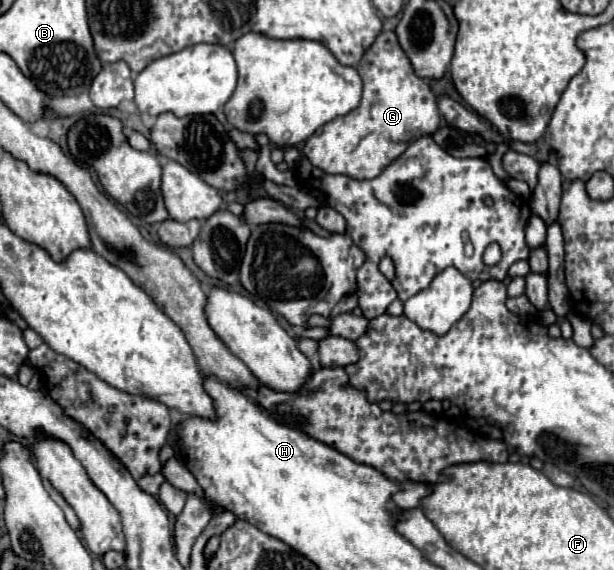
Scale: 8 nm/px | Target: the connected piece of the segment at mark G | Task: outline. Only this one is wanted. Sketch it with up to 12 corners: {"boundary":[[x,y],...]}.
{"boundary":[[394,31],[356,65],[360,107],[304,145],[326,173],[374,179],[440,111]]}

